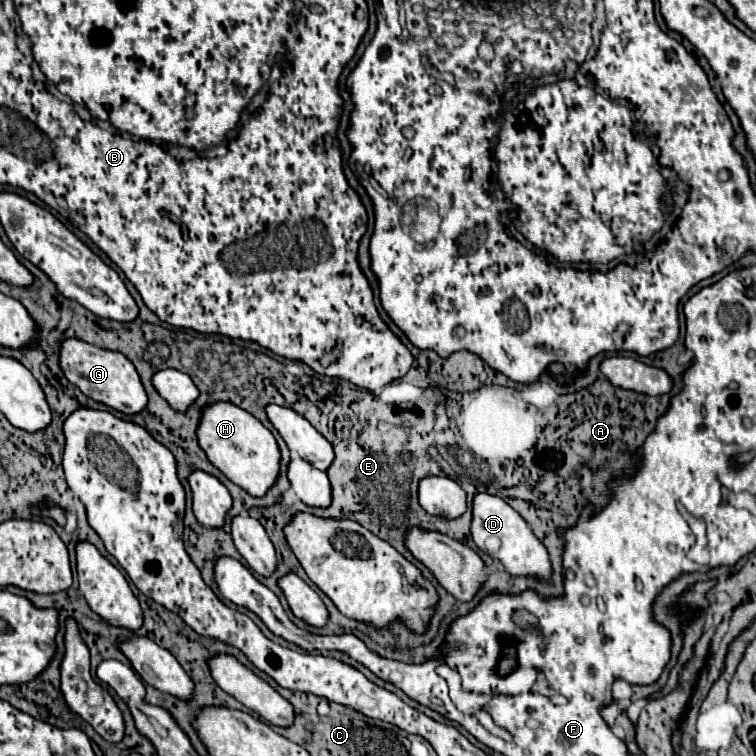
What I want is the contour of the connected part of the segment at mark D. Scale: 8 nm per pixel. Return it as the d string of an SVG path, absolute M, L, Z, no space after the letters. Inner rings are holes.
M475 492L471 502L471 512L473 512L471 536L473 536L473 542L479 546L479 550L483 550L493 558L499 558L505 570L513 576L549 578L551 564L549 564L549 554L545 546L535 538L535 534L521 518L521 514L513 510L503 498L487 492Z

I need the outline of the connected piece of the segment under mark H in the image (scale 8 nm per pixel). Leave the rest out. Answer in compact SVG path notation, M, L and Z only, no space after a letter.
M213 402L201 410L197 440L211 464L251 496L263 496L279 472L279 448L271 430L231 402Z

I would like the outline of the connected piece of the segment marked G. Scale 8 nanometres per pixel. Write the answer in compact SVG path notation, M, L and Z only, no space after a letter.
M67 338L59 346L59 366L63 368L67 380L75 384L83 394L87 394L95 402L115 408L117 412L137 414L147 404L147 394L139 380L139 374L135 366L121 352L105 350L79 338Z

